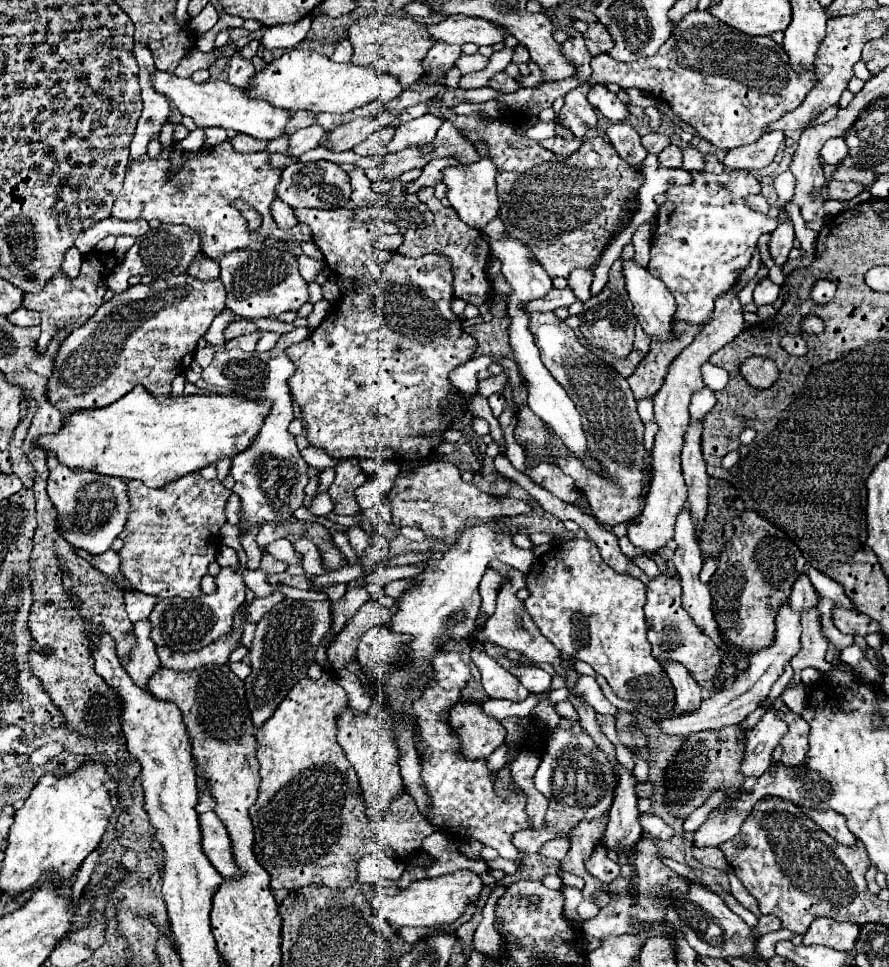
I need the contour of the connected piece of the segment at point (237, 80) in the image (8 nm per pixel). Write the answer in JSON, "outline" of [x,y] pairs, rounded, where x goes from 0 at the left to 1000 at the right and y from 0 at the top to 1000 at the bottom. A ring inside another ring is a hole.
{"outline":[[[268,54],[261,56],[259,60],[259,70],[256,70],[256,79],[259,79],[259,87],[268,89],[268,91],[277,91],[279,89],[279,83],[286,79],[286,68],[281,62],[272,60]]]}

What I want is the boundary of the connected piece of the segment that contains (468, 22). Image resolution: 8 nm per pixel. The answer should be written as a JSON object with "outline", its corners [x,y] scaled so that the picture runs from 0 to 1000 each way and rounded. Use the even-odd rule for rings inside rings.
{"outline":[[[506,17],[493,25],[479,29],[488,43],[497,46],[524,46],[531,43],[535,48],[553,48],[565,43],[569,31],[562,27],[542,21],[542,19],[526,19],[526,17]]]}

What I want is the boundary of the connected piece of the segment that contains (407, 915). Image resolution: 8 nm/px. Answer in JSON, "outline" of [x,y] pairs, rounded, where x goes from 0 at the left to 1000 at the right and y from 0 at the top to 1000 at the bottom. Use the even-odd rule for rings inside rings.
{"outline":[[[517,900],[511,904],[481,908],[472,912],[463,912],[457,920],[450,920],[445,927],[423,927],[418,931],[425,947],[436,951],[443,960],[450,958],[495,958],[508,956],[515,947],[522,945],[526,935],[535,935],[542,922],[542,910],[538,904],[529,900]]]}

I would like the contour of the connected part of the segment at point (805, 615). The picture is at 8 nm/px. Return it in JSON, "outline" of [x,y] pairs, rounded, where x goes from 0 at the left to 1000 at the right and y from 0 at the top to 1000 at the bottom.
{"outline":[[[918,627],[909,629],[909,633],[902,633],[902,660],[900,660],[900,664],[902,664],[902,670],[891,680],[891,687],[895,685],[893,689],[900,689],[900,693],[907,689],[913,689],[925,695],[931,695],[934,687],[927,683],[931,664],[922,654],[922,633]]]}

